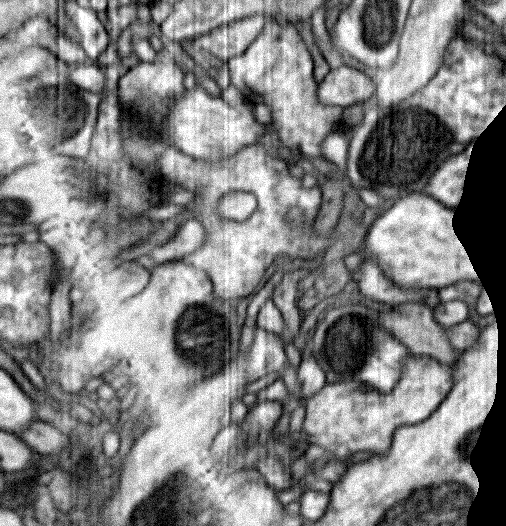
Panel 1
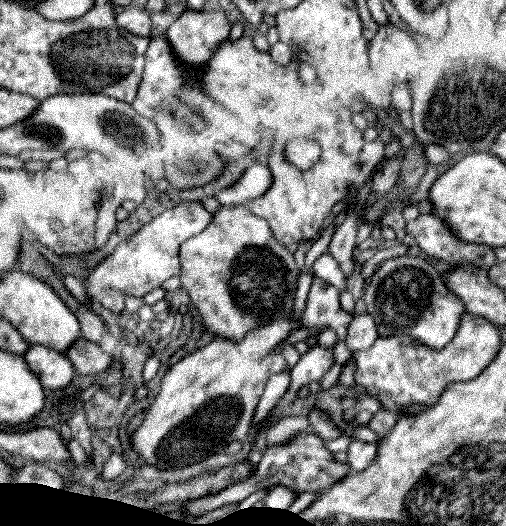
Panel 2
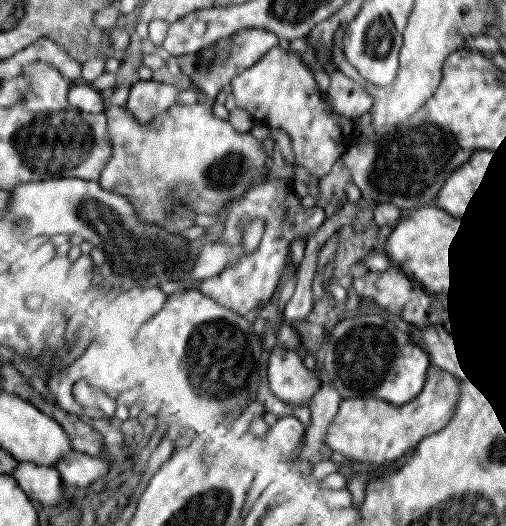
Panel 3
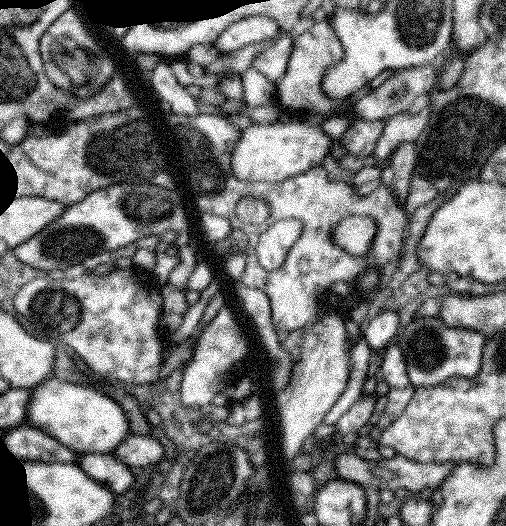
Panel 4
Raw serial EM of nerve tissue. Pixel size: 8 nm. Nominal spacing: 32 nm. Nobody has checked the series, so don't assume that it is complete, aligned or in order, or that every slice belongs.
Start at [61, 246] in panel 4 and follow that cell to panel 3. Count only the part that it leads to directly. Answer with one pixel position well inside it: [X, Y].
[139, 250]

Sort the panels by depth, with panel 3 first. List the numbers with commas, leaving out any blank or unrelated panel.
3, 2, 1, 4

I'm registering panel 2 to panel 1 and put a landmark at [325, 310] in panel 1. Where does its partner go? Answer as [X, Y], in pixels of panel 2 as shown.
[382, 262]

